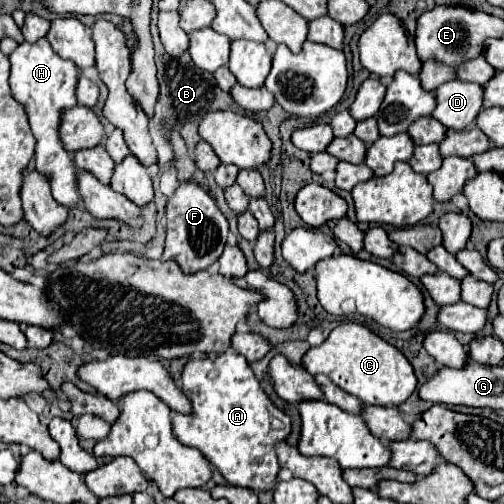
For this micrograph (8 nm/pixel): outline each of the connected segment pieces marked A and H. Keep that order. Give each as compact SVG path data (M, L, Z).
M224 352L214 362L210 358L188 360L188 364L184 366L184 372L182 372L182 390L192 400L194 414L184 416L184 414L174 412L172 426L174 426L176 438L186 446L198 448L210 460L210 464L222 472L222 476L232 486L252 488L252 490L260 490L260 492L272 490L278 482L278 472L280 472L274 444L284 442L290 436L292 420L288 414L284 414L280 408L276 408L274 402L266 396L266 392L260 386L260 380L254 376L246 358L242 358L240 354Z
M44 38L42 42L28 44L22 42L12 54L10 54L12 74L10 74L10 86L12 96L18 104L24 106L30 128L38 140L36 146L36 170L44 174L50 182L52 196L66 208L76 208L82 200L76 186L76 174L78 168L74 164L74 156L64 148L60 140L60 122L62 112L66 108L74 108L78 104L76 100L76 84L78 84L78 68L70 60L62 60L50 46L50 42Z

